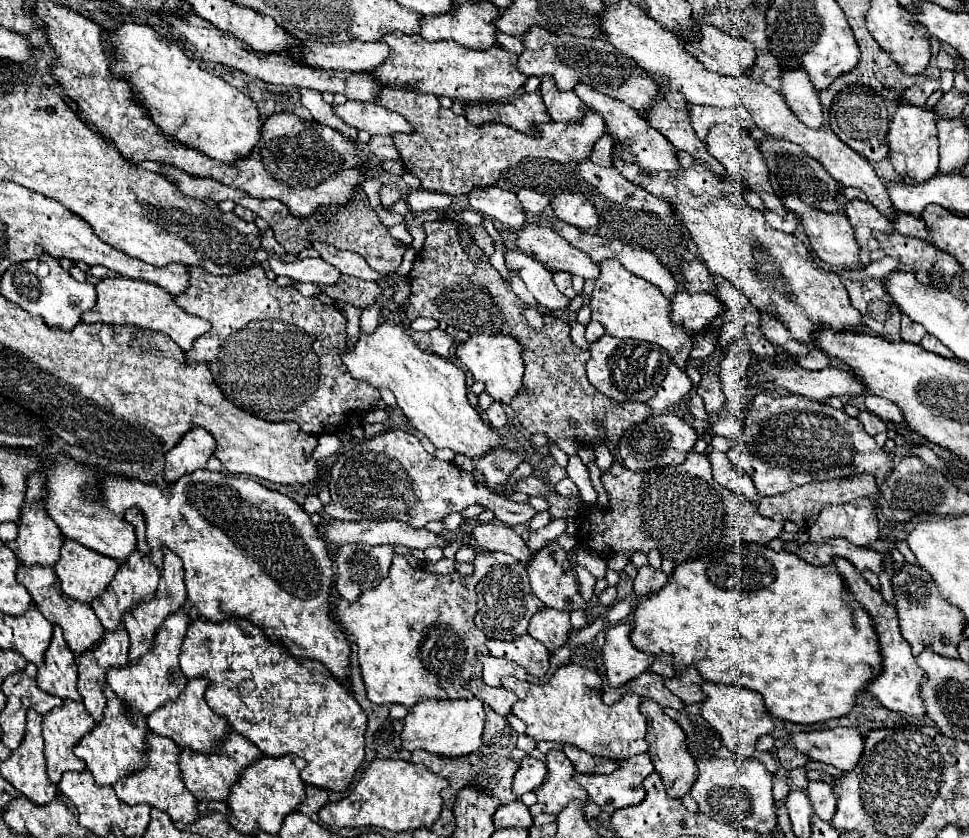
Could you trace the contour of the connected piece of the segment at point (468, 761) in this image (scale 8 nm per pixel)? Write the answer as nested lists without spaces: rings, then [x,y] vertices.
[[[482,745],[478,751],[464,755],[464,757],[444,757],[444,755],[436,755],[430,751],[412,751],[412,763],[424,763],[430,771],[442,775],[448,781],[448,787],[442,791],[442,799],[444,805],[448,809],[454,807],[456,801],[456,793],[466,787],[466,785],[480,785],[482,789],[488,789],[490,795],[498,797],[502,803],[510,803],[514,801],[514,793],[512,793],[512,777],[518,769],[518,763],[524,759],[524,751],[520,749],[512,749],[512,751],[504,751],[504,749],[494,749],[488,745]]]

